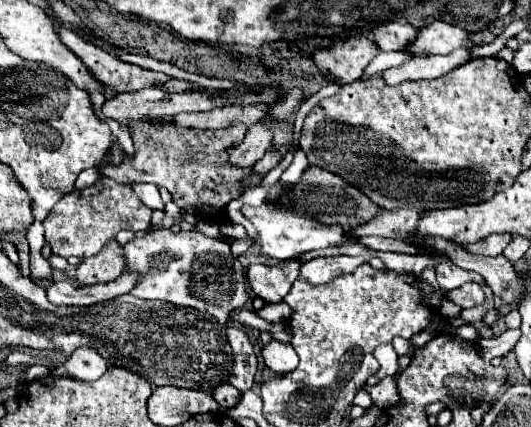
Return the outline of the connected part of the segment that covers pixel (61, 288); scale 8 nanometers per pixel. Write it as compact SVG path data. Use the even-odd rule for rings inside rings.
M135 273L129 275L121 275L119 279L111 281L111 283L103 283L103 285L93 285L93 287L77 287L69 281L54 282L47 289L47 297L52 304L57 306L82 306L87 307L99 301L107 301L107 299L115 299L123 293L129 293L135 287Z

